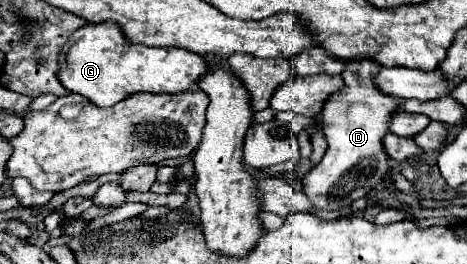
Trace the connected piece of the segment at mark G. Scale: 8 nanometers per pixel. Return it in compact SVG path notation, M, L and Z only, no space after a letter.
M112 21L104 23L86 23L80 27L74 35L70 35L70 41L64 45L62 61L60 61L60 81L62 85L72 91L80 93L86 99L90 99L98 107L110 107L118 101L122 101L126 95L148 91L148 93L184 93L190 91L190 87L206 73L206 59L198 53L178 49L178 47L146 47L146 45L134 45L128 43L122 27L114 25Z

